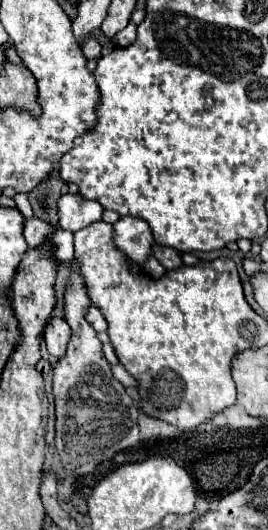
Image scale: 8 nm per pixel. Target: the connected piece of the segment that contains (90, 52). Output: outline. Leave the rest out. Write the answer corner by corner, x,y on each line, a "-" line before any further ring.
88,38
88,42
84,42
82,52
86,56
86,60
98,60
100,58
100,44
94,38

